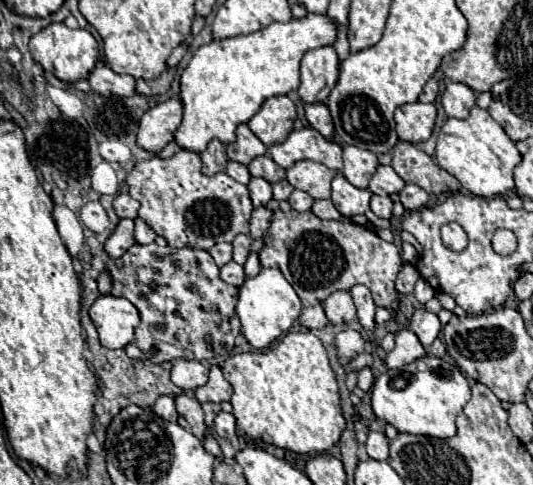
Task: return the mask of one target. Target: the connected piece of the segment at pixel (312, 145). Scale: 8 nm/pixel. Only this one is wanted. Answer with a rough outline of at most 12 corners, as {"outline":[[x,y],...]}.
{"outline":[[313,127],[291,131],[269,155],[283,169],[301,159],[343,167],[341,145]]}

